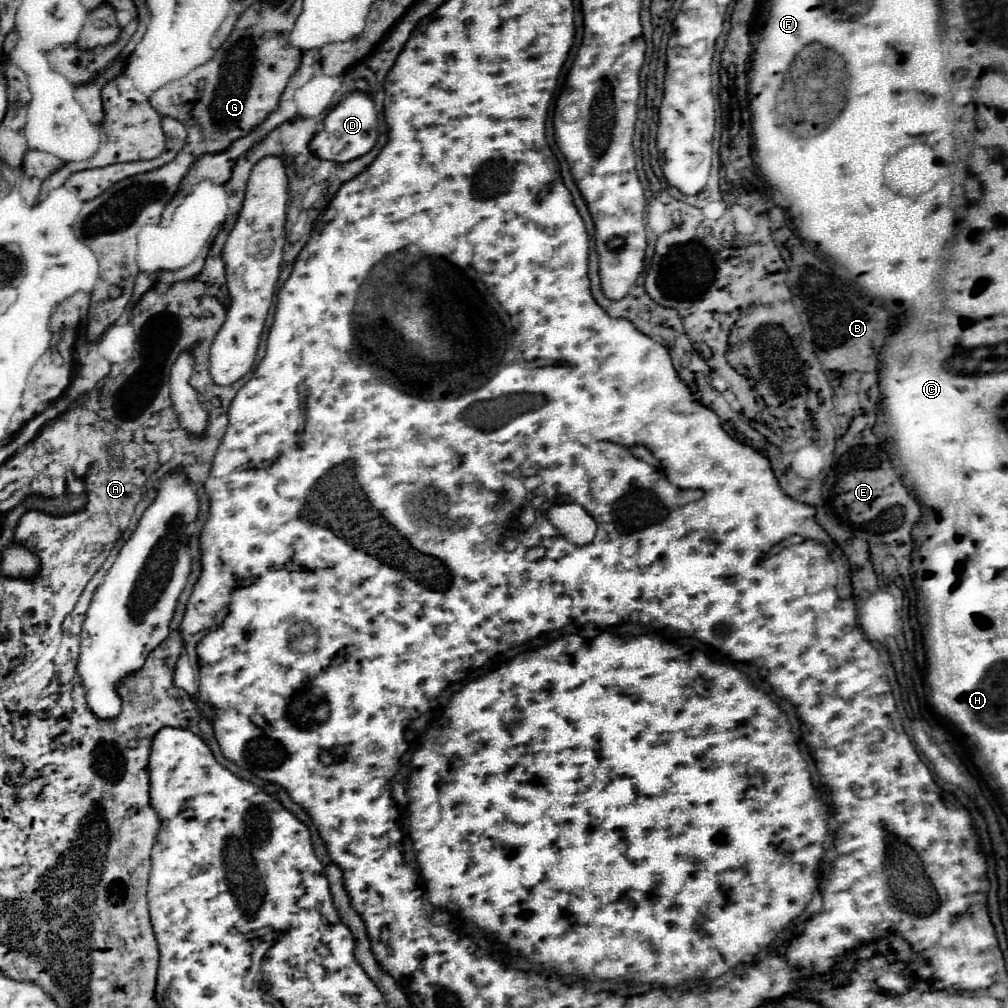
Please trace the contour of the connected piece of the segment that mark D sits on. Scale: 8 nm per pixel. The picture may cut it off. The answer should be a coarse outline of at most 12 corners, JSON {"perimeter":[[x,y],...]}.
{"perimeter":[[350,93],[324,119],[310,149],[338,163],[368,153],[378,113]]}

